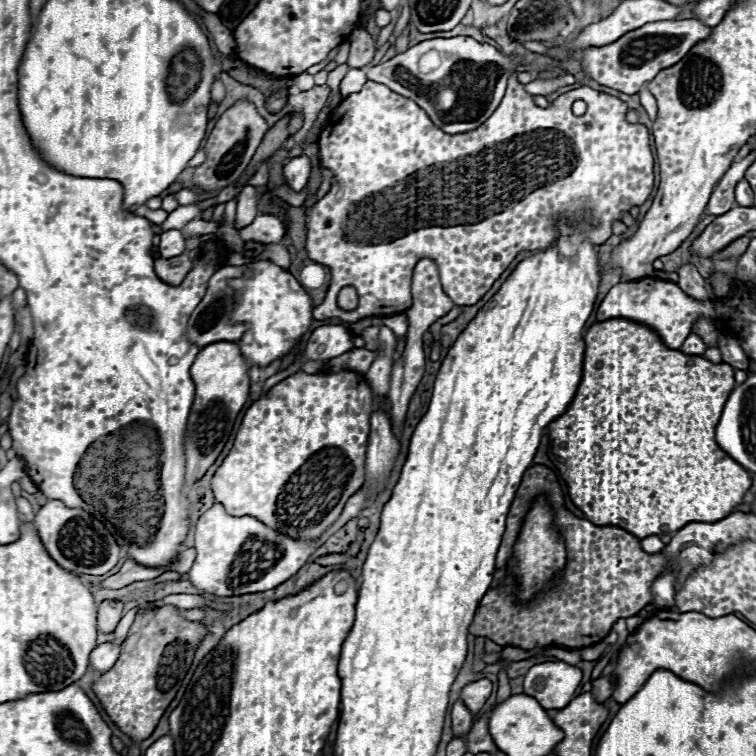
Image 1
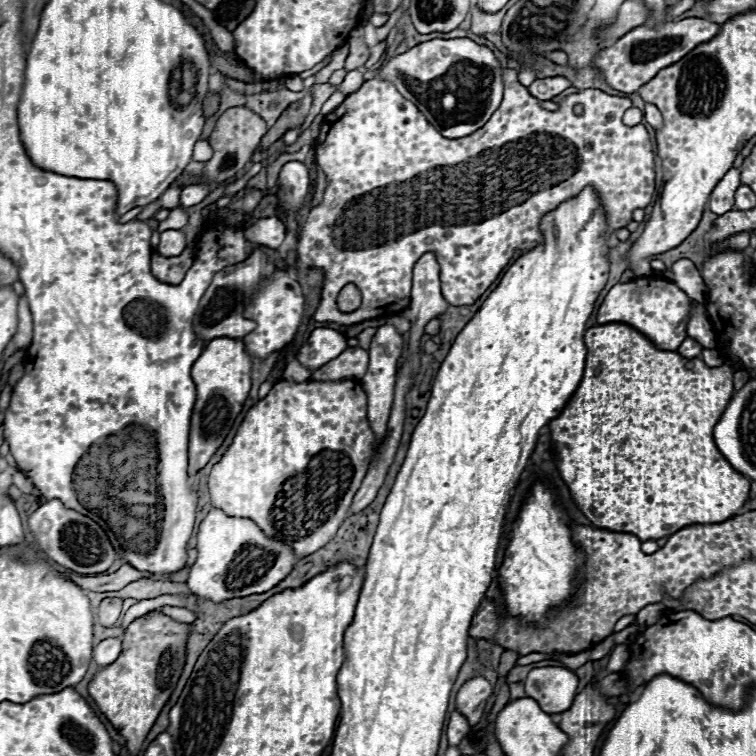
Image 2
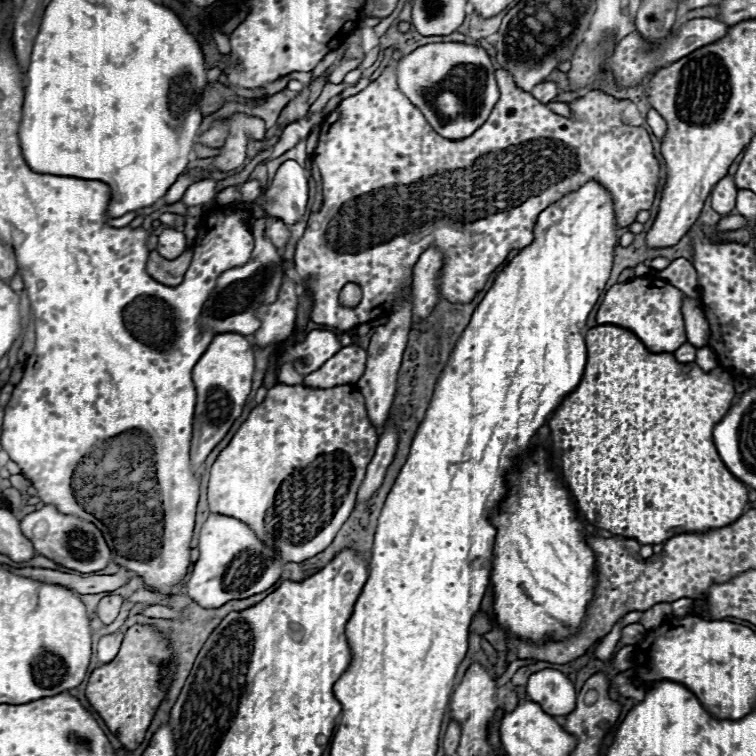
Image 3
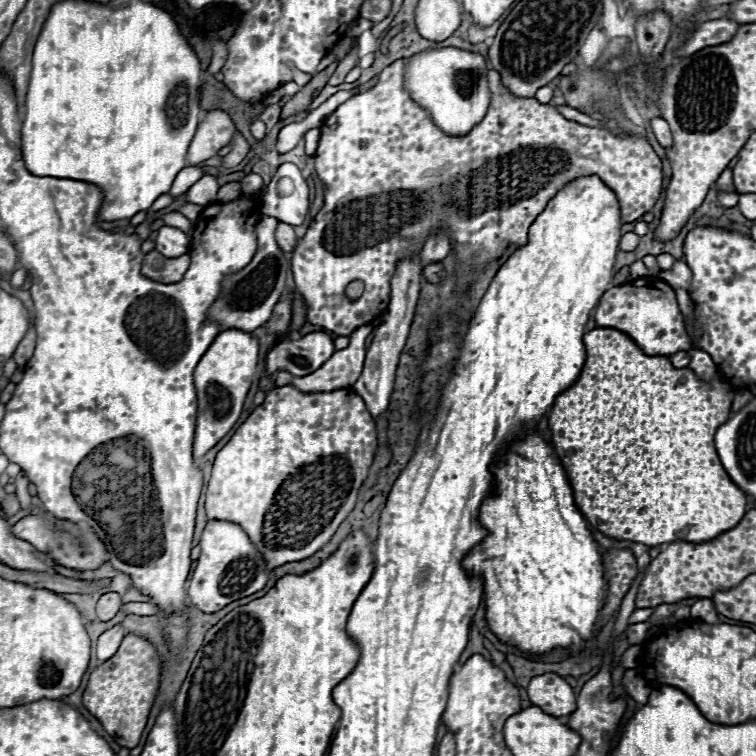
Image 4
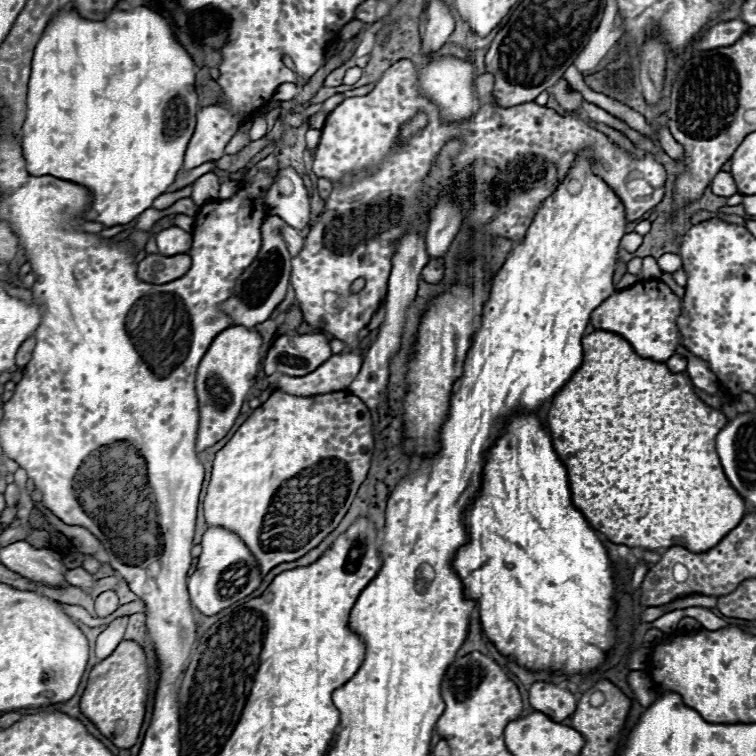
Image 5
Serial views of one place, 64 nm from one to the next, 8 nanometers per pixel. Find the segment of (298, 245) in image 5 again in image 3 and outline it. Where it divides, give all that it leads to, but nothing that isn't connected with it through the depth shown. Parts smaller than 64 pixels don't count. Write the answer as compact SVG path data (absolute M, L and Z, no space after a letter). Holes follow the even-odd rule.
M272 218L272 224L268 226L266 236L272 240L272 244L276 248L284 248L288 244L288 240L290 240L290 228L282 220Z

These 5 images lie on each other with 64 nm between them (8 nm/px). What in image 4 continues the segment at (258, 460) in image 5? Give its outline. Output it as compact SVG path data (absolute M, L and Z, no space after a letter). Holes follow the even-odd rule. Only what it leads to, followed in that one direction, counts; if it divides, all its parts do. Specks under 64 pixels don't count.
M292 386L274 388L266 396L264 404L258 406L248 416L248 420L234 432L230 442L216 454L216 460L212 466L212 478L206 488L206 516L208 516L208 520L228 520L232 524L240 524L240 528L244 528L244 532L248 534L248 538L252 540L256 550L264 556L266 568L270 568L270 570L276 566L288 564L288 562L300 562L300 560L312 556L316 550L320 550L332 538L332 534L338 530L338 526L344 522L344 518L350 514L350 510L354 508L356 494L358 494L360 486L364 484L368 470L374 462L376 446L378 446L378 442L376 442L374 418L366 410L364 400L360 396L356 396L356 392L352 388L342 388L342 390L334 390L334 392L314 392L314 394L298 392Z

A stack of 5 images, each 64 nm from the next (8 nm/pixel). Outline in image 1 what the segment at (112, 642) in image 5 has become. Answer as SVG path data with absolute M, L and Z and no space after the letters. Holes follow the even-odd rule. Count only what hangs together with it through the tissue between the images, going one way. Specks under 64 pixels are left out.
M104 642L104 644L98 644L92 654L90 654L90 664L98 670L98 672L106 672L114 666L114 662L118 660L118 654L120 654L120 646L112 644L112 642Z

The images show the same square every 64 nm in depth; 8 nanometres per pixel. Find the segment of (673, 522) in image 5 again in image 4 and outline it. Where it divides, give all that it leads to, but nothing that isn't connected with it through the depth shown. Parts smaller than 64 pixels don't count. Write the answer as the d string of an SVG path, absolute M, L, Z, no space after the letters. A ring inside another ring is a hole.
M596 328L596 330L588 332L584 336L584 346L586 346L584 368L582 368L580 376L576 378L576 382L556 398L556 402L550 410L550 416L548 416L548 424L552 430L552 444L566 468L570 486L574 490L574 502L580 508L580 512L584 514L584 518L590 522L590 526L594 526L608 538L638 542L638 544L646 544L650 548L660 546L660 544L670 544L676 540L704 544L708 540L714 540L722 532L734 528L746 514L746 494L724 472L720 458L716 454L716 448L714 448L716 428L720 428L720 424L724 424L724 420L728 420L732 398L734 398L732 386L726 382L726 378L722 374L718 374L716 380L702 382L694 376L694 372L690 368L674 368L670 364L670 358L666 358L666 356L642 354L642 350L634 344L632 338L628 338L626 334L622 334L614 328Z

